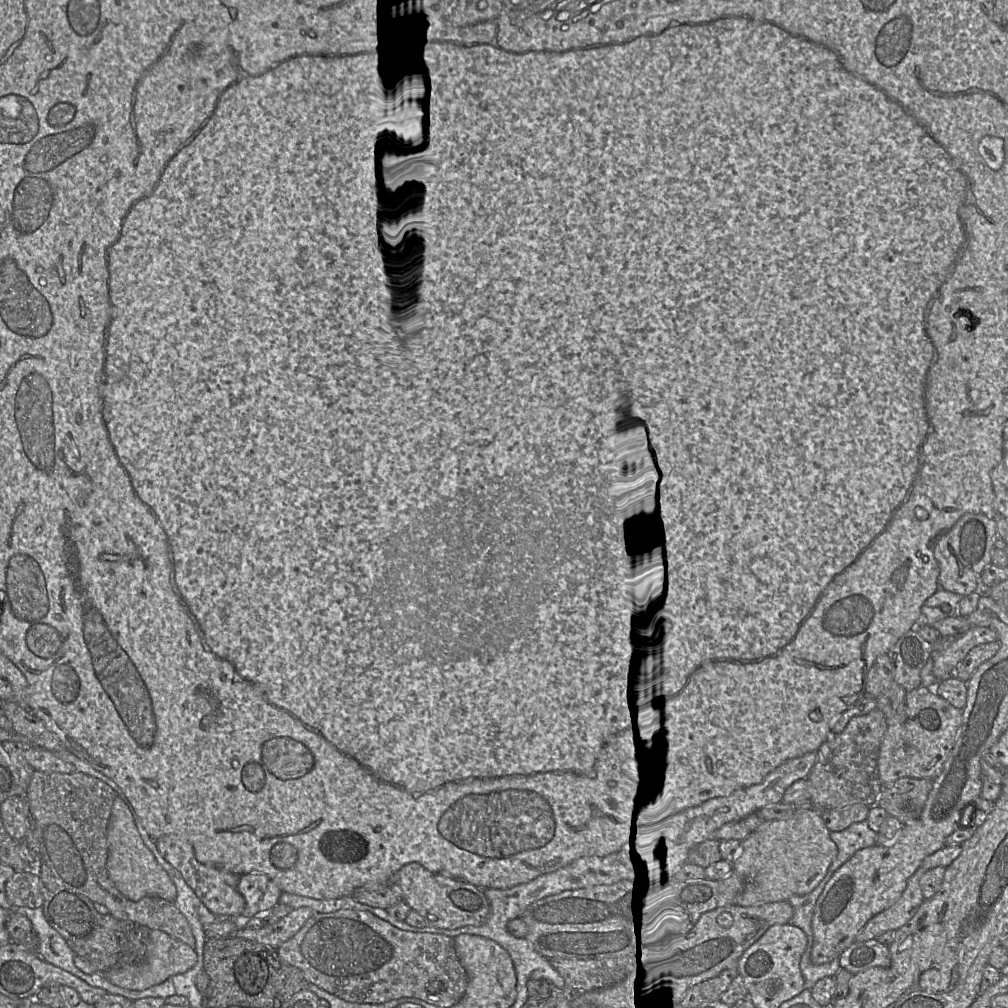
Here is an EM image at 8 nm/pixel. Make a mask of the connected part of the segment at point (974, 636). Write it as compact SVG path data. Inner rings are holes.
M971 626L966 632L958 635L939 636L931 648L933 675L938 681L952 678L957 665L972 648L996 640L997 633L983 626Z

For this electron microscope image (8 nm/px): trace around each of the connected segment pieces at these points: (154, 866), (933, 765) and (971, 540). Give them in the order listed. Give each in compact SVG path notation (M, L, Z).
M117 794L108 822L107 844L106 868L108 876L122 895L131 901L138 901L149 896L174 902L177 895L175 884L144 844L129 808Z
M920 686L907 692L904 703L893 718L887 720L888 728L881 742L877 761L879 780L883 787L890 786L900 778L934 779L952 751L962 724L962 710L938 696L934 688Z
M964 514L937 540L933 548L934 558L939 566L939 588L961 596L980 591L980 576L991 563L996 536L996 519L988 518L983 514Z

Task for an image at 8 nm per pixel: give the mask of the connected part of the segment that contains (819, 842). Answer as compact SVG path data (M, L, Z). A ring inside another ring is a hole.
M804 808L787 819L763 822L741 842L740 851L731 863L732 871L745 882L744 890L736 898L734 905L761 906L766 903L788 901L793 895L810 893L825 877L837 853L837 846L830 837L830 831L821 817L821 812L815 808Z

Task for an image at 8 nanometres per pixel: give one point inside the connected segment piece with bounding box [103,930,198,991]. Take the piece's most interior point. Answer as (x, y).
(166, 956)

